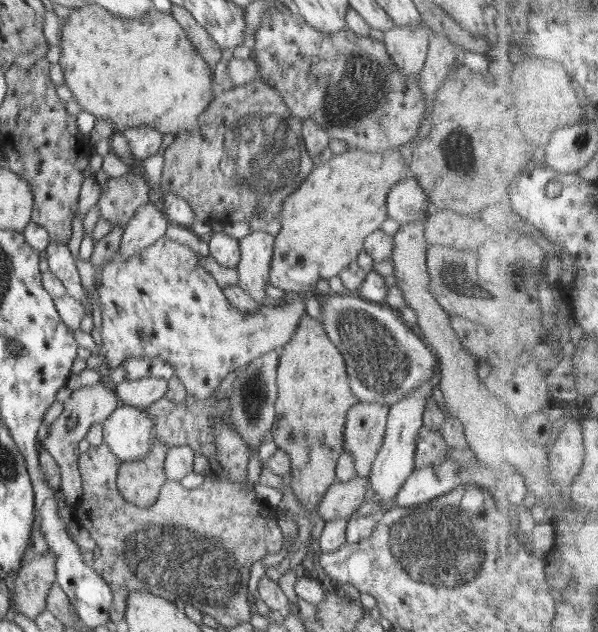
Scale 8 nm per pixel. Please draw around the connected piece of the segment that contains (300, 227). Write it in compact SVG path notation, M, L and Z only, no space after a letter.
M351 148L344 154L313 167L312 172L281 206L281 229L274 236L273 257L269 271L269 284L284 292L310 295L318 279L330 280L340 271L357 260L363 251L365 238L381 228L387 218L388 191L413 173L404 162L398 148L386 149L382 153L368 153Z

